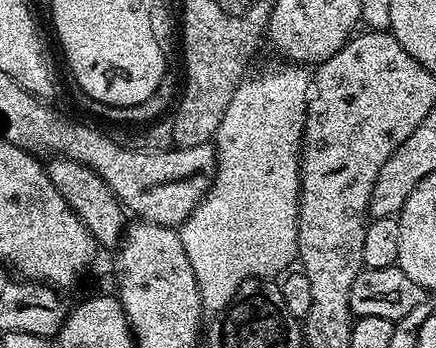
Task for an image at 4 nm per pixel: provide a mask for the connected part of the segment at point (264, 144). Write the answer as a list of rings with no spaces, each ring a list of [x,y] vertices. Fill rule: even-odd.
[[[300,63],[280,64],[284,65],[256,73],[253,77],[252,74],[245,76],[234,91],[234,99],[230,99],[230,107],[226,107],[222,123],[216,129],[216,172],[210,178],[210,188],[178,229],[198,285],[200,308],[205,314],[223,313],[243,281],[249,281],[251,277],[275,278],[298,257],[296,223],[300,199],[300,151],[310,73]]]

